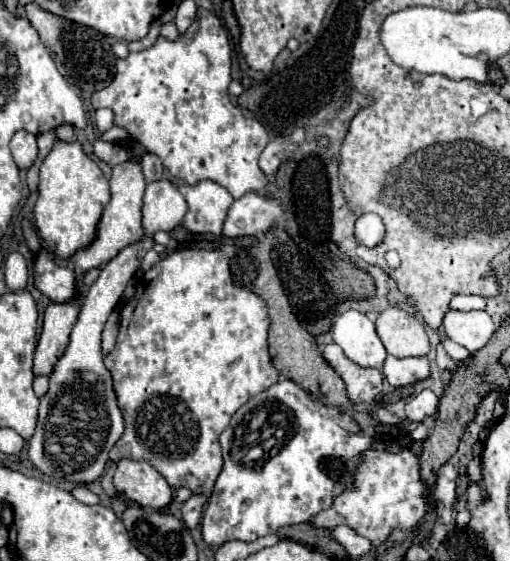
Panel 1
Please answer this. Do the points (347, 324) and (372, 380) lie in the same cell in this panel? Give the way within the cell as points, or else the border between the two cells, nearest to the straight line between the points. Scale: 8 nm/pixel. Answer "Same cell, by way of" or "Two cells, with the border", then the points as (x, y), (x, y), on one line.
Two cells, with the border (334, 343), (340, 346), (344, 354), (352, 362), (363, 367), (381, 370)

